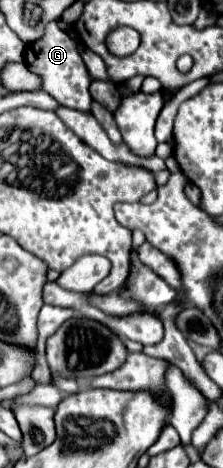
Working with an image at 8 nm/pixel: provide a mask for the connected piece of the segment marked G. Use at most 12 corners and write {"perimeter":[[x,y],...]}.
{"perimeter":[[47,24],[27,48],[41,90],[79,112],[91,112],[91,76],[79,44]]}

